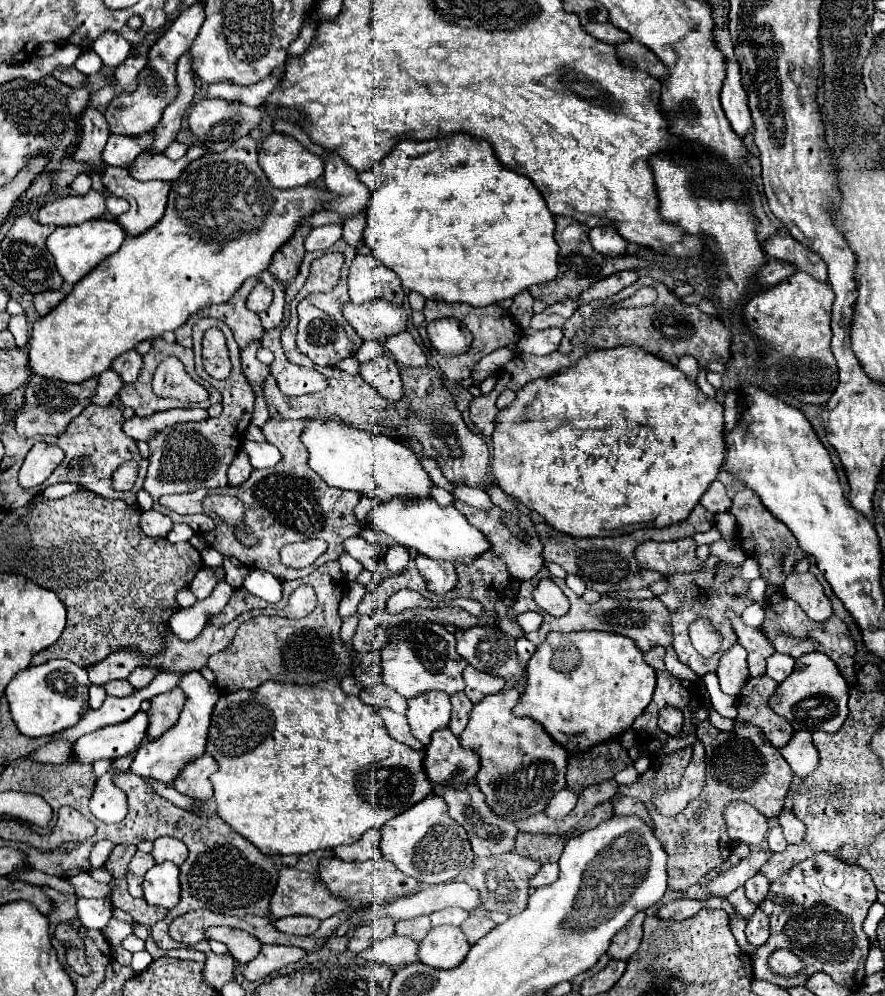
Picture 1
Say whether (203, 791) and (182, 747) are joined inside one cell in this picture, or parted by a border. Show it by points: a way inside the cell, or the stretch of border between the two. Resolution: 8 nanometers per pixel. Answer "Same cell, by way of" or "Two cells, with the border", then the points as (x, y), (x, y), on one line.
Two cells, with the border (172, 785), (180, 771), (188, 763), (196, 761), (206, 751)

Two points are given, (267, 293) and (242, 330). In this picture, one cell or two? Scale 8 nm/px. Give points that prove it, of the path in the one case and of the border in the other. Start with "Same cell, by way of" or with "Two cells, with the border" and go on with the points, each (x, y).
Two cells, with the border (259, 315), (257, 313), (254, 313), (252, 310), (249, 310), (249, 308), (247, 308), (246, 303), (249, 294), (253, 291), (253, 288), (260, 281)

